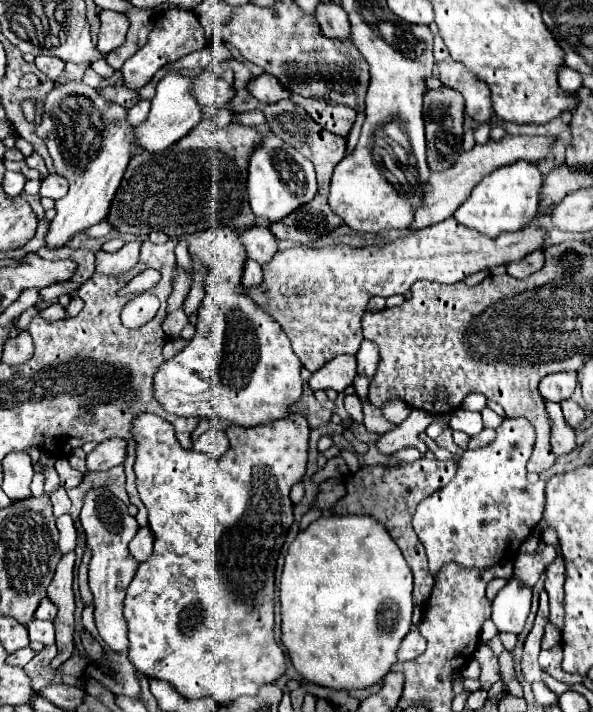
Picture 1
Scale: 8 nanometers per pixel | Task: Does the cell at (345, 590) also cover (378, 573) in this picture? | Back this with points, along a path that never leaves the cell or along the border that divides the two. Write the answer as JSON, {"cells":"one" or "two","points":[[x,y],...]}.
{"cells":"one","points":[[363,583]]}

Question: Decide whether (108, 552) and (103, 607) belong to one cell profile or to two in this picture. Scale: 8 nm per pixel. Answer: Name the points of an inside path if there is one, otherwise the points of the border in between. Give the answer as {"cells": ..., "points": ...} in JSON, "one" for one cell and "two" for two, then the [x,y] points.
{"cells":"one","points":[[103,562]]}

